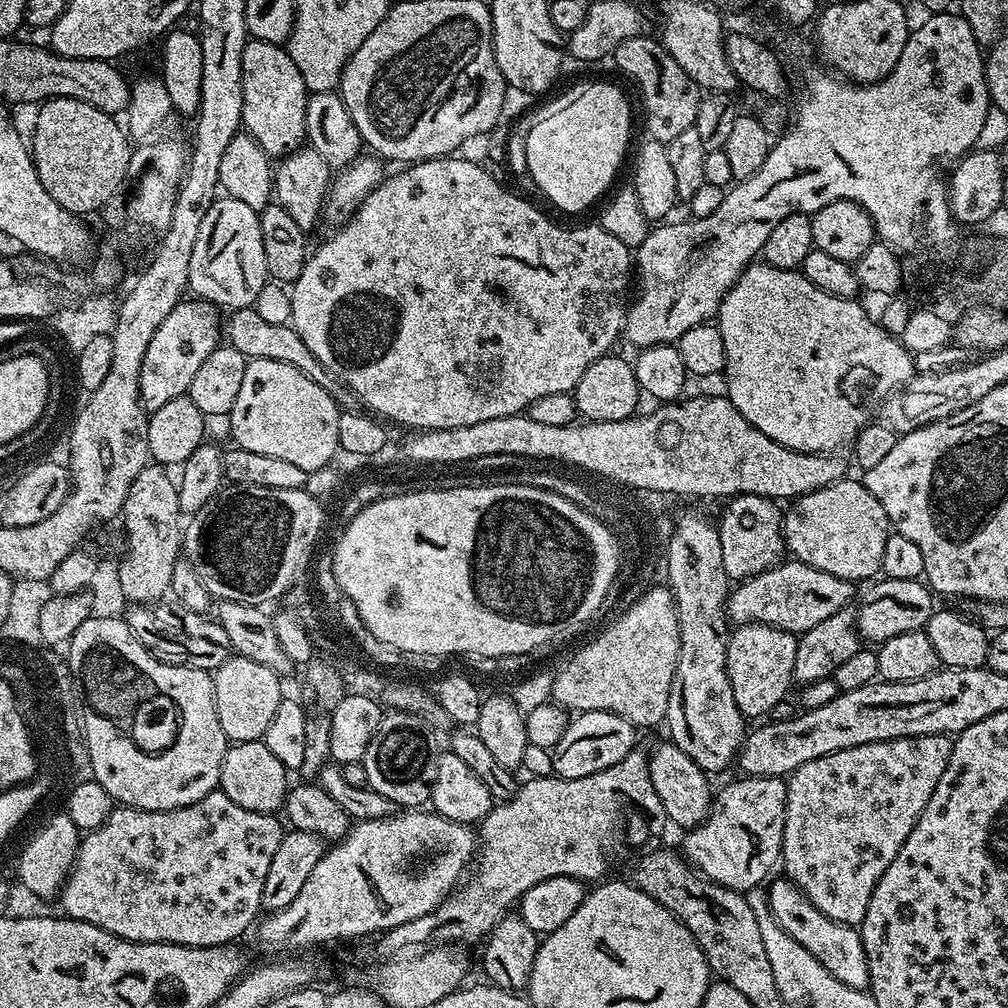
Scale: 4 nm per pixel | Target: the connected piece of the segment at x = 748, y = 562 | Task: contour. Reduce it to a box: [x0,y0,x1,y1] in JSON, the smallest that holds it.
[718,496,786,581]

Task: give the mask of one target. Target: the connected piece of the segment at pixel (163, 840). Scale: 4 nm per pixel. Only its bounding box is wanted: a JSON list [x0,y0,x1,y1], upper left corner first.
[58,791,285,948]

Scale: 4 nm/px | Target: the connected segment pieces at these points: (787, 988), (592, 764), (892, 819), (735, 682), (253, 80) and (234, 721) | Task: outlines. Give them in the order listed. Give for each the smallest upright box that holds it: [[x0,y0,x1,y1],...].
[[747,887,844,1006],[551,712,637,780],[780,736,952,926],[726,624,796,718],[242,39,310,158],[212,654,282,741]]

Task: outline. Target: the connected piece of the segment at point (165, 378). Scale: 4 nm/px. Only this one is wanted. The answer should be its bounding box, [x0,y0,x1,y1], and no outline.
[140,298,222,411]

